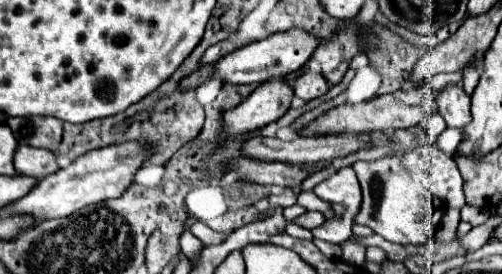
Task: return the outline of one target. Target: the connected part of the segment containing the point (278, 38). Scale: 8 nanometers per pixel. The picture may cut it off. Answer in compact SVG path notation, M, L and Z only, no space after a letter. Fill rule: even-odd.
M302 29L274 33L262 41L254 41L242 49L222 57L214 65L214 71L218 75L222 75L224 83L234 83L234 85L238 85L238 83L264 83L270 79L280 79L280 77L286 77L288 73L296 73L298 69L302 69L320 43L322 43L320 37L314 37L312 33L306 33Z

